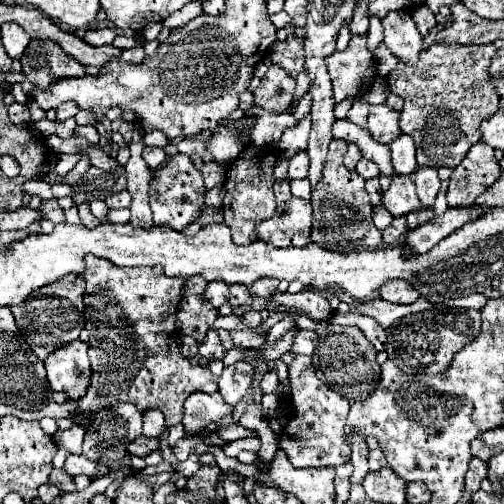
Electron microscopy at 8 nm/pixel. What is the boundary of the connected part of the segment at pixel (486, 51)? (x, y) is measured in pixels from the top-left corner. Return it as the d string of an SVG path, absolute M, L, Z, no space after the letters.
M433 46L421 52L417 66L397 66L387 76L393 94L405 100L401 130L415 140L419 166L455 168L469 146L481 140L481 122L499 110L499 98L489 80L489 62L497 48L485 46Z

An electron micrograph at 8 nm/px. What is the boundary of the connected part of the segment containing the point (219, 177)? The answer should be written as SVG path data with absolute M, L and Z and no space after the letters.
M207 162L207 164L203 164L201 174L203 174L203 180L205 180L205 188L221 186L225 182L225 178L227 178L227 170L219 162Z

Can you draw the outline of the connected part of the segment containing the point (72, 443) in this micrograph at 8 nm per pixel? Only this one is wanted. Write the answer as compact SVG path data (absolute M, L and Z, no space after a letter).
M73 426L69 430L59 430L53 436L53 440L55 440L57 448L67 448L71 454L81 454L83 436L85 436L85 430L81 430L81 426Z

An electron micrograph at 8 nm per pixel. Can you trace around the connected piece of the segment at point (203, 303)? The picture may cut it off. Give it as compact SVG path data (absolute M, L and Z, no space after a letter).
M201 294L183 296L177 312L177 332L181 336L187 334L193 336L197 342L203 342L217 316L219 312L209 306L209 302Z

